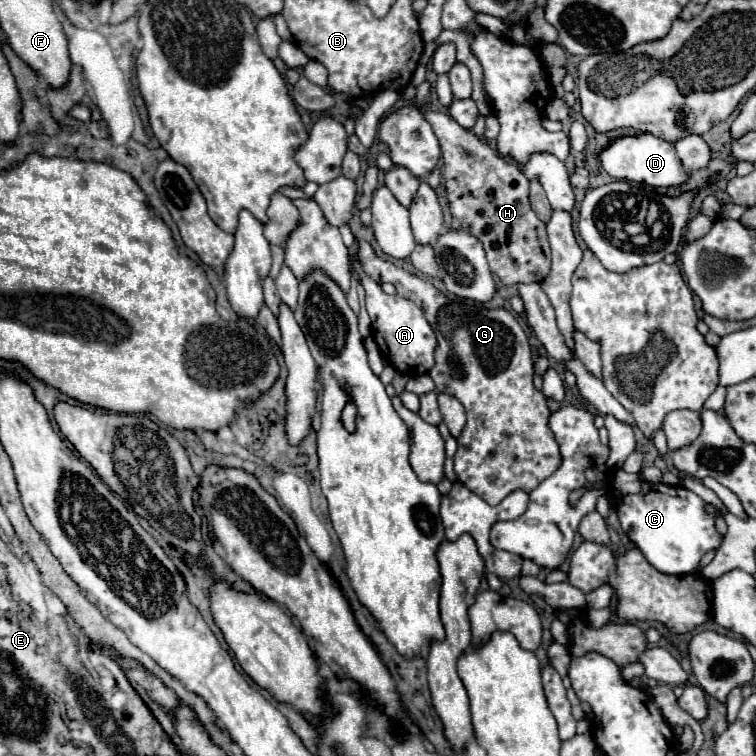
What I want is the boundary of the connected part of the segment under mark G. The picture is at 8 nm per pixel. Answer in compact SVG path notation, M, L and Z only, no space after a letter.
M368 242L360 246L358 258L362 270L374 282L378 284L392 282L396 286L396 294L420 306L428 324L436 334L436 342L438 342L434 352L436 364L428 374L436 384L436 392L452 394L464 404L466 418L468 418L458 438L458 450L454 454L454 472L458 480L466 488L472 488L472 492L484 498L488 504L498 504L514 490L532 492L542 480L546 480L546 476L550 476L560 466L560 450L554 440L554 432L548 426L550 410L546 406L546 398L542 392L534 388L532 382L534 364L532 364L530 344L516 318L506 310L486 310L482 306L466 306L466 304L462 312L462 302L454 302L446 298L430 282L394 266L388 260L378 258Z

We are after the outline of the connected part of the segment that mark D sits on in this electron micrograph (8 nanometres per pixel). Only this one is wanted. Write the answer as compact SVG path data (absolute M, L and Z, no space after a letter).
M638 134L638 136L626 136L614 140L606 150L600 154L602 168L612 178L624 178L648 186L682 186L688 182L688 172L682 168L680 158L676 156L676 150L672 144L652 136L652 134Z

